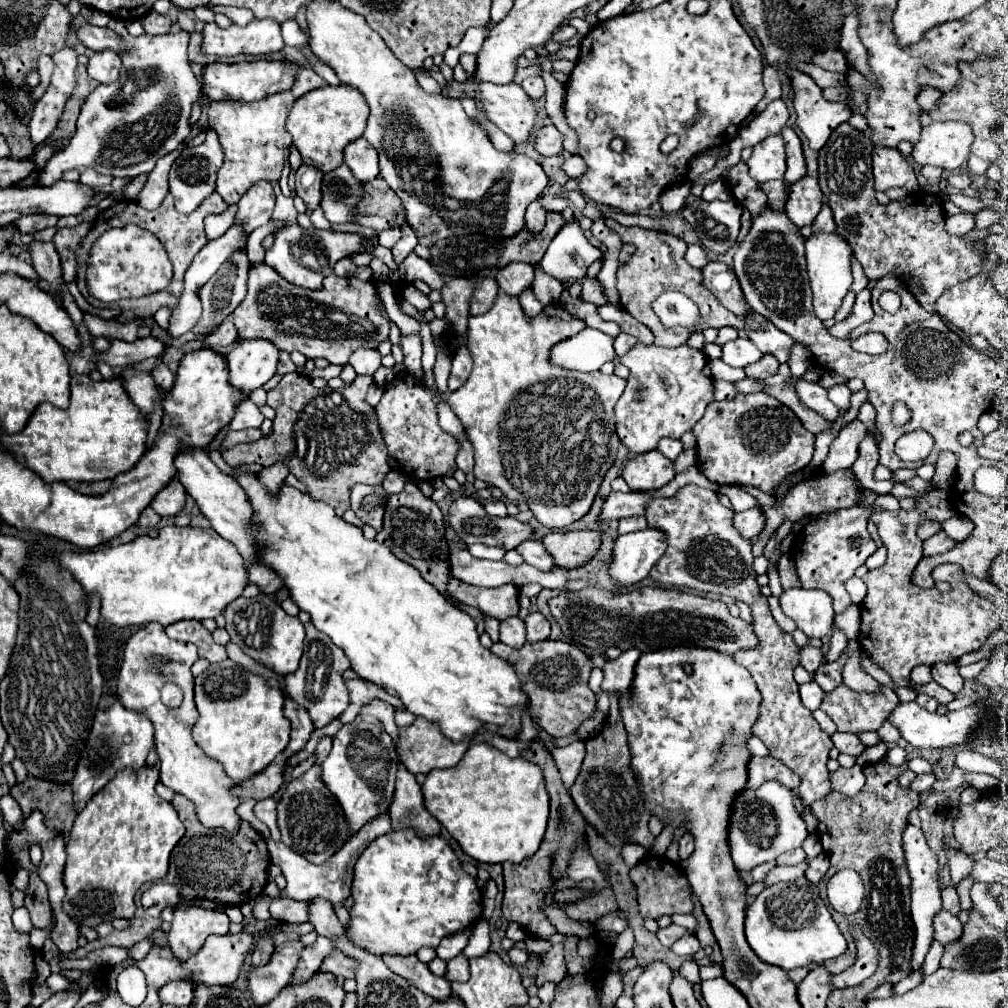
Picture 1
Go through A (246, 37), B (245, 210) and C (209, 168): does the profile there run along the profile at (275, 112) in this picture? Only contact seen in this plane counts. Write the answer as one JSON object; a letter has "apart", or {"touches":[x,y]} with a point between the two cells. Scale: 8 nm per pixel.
{"A":"apart","B":{"touches":[251,186]},"C":{"touches":[222,153]}}

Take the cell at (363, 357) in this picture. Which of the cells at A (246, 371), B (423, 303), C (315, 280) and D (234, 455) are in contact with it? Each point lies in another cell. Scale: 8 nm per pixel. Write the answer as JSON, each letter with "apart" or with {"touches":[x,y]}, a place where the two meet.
{"A":"apart","B":"apart","C":"apart","D":{"touches":[365,374]}}

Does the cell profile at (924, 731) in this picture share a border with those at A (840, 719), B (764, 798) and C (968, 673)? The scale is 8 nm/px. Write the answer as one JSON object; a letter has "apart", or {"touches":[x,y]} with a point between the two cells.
{"A":{"touches":[891,710]},"B":"apart","C":"apart"}

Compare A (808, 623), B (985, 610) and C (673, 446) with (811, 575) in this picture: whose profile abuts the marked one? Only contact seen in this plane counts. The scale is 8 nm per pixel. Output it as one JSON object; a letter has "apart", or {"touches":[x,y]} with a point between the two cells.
{"A":{"touches":[825,591]},"B":{"touches":[866,508]},"C":"apart"}

